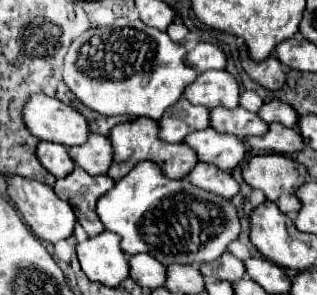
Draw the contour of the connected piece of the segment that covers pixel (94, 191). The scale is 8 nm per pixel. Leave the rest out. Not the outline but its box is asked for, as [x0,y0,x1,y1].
[53,167,115,237]

